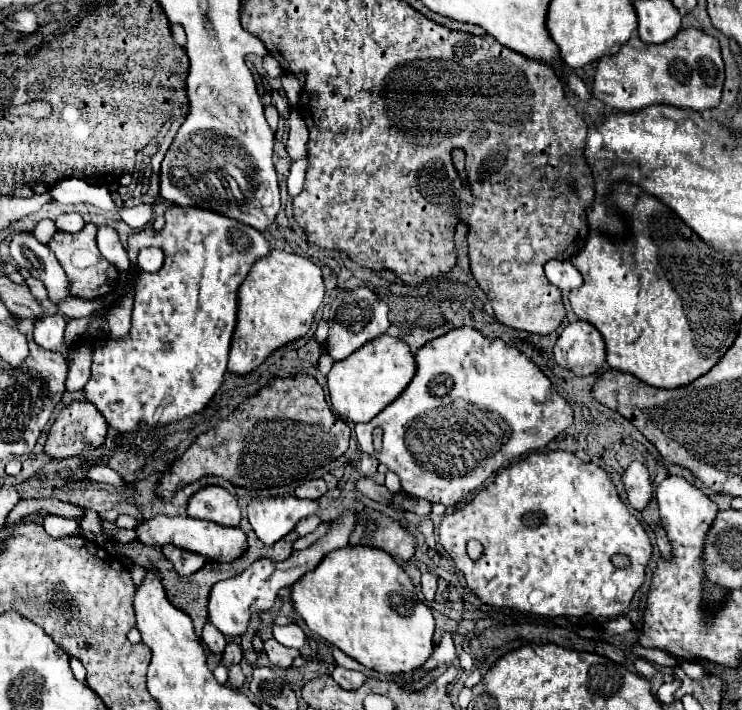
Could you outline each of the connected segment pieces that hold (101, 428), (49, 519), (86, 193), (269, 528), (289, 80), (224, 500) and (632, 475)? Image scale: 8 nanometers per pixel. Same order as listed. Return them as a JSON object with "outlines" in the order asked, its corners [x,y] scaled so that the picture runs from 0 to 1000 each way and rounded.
{"outlines":[[[[98,566],[77,583],[58,634],[66,645],[109,642],[120,628],[136,628],[142,611],[144,594],[133,577],[115,566]]],[[[63,724],[63,727],[61,727],[61,735],[58,735],[58,744],[61,744],[69,755],[74,755],[74,758],[96,755],[96,752],[104,752],[106,732],[93,732],[93,730],[82,730],[82,727]]],[[[88,251],[82,256],[77,256],[69,265],[69,279],[80,287],[105,287],[119,286],[139,293],[142,299],[154,297],[154,286],[150,282],[150,270],[147,265],[136,265],[136,262],[119,259],[104,251]]],[[[395,699],[357,701],[357,704],[341,704],[333,713],[333,727],[346,758],[354,766],[365,769],[384,752],[389,752],[406,730],[425,724],[427,715],[430,715],[427,707]]],[[[384,101],[384,104],[379,104],[379,115],[381,115],[381,127],[384,127],[384,132],[389,135],[392,149],[398,149],[400,141],[403,141],[403,132],[406,132],[406,118],[403,118],[403,113],[398,110],[398,104]]],[[[279,685],[268,690],[257,701],[252,713],[252,724],[257,730],[282,732],[301,741],[322,741],[322,730],[325,730],[319,701],[295,685]]],[[[850,651],[850,656],[840,668],[840,682],[845,690],[848,710],[856,718],[867,718],[880,699],[880,682],[877,682],[875,662],[864,651]]]]}

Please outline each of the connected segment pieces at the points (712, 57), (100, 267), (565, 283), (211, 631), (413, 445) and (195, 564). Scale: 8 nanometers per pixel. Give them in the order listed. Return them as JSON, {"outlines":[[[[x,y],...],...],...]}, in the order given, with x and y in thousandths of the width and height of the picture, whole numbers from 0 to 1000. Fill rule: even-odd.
{"outlines":[[[[939,39],[918,42],[894,62],[869,62],[858,48],[829,79],[815,79],[802,104],[799,135],[832,158],[861,158],[880,146],[902,146],[934,158],[958,155],[972,141],[974,82],[966,54]]],[[[115,315],[112,324],[101,327],[101,330],[77,327],[71,332],[71,338],[66,341],[69,355],[77,361],[80,372],[85,375],[85,380],[93,389],[96,414],[104,420],[139,420],[142,414],[155,411],[160,403],[160,380],[136,361],[136,355],[131,352],[128,332],[131,332],[131,318]]],[[[740,366],[735,372],[735,389],[759,411],[770,411],[786,400],[780,380],[767,366]]],[[[284,876],[276,879],[271,901],[274,901],[274,907],[282,913],[282,918],[287,918],[287,921],[301,921],[303,907],[306,907],[303,899],[301,899],[301,893],[295,893],[295,887],[292,887]]],[[[624,459],[624,462],[613,462],[608,465],[605,470],[600,473],[592,473],[581,482],[575,482],[570,490],[562,493],[559,499],[559,510],[562,510],[562,524],[557,530],[557,535],[551,538],[549,549],[543,549],[543,555],[538,555],[538,561],[532,566],[527,566],[527,572],[522,572],[522,577],[513,577],[500,594],[495,597],[481,597],[478,600],[478,611],[481,611],[481,620],[484,620],[484,628],[489,637],[500,639],[500,642],[508,642],[508,648],[513,654],[519,654],[527,665],[532,665],[540,676],[540,690],[551,699],[559,699],[559,701],[570,701],[570,704],[578,704],[578,707],[594,707],[597,713],[613,713],[619,707],[627,704],[627,699],[637,690],[643,690],[664,665],[670,665],[673,659],[689,654],[691,645],[699,645],[710,637],[718,637],[718,634],[729,634],[735,631],[753,608],[759,608],[761,603],[770,600],[772,594],[772,577],[770,572],[743,546],[743,538],[740,532],[710,504],[705,501],[697,490],[691,487],[683,487],[678,479],[659,479],[659,476],[651,476],[648,468],[643,468],[640,462],[632,462],[632,459]],[[513,600],[516,603],[516,634],[513,637],[505,637],[503,634],[503,623],[500,623],[500,608]]],[[[230,766],[220,769],[217,777],[220,777],[220,783],[233,794],[236,806],[241,806],[244,811],[257,811],[257,808],[263,808],[263,806],[279,792],[276,783],[268,783],[268,780],[244,775],[244,772],[230,769]]]]}

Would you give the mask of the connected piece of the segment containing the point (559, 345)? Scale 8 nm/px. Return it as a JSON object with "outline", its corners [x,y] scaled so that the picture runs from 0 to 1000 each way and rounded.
{"outline":[[[791,451],[767,456],[748,482],[748,510],[778,530],[805,527],[815,513],[815,479]]]}

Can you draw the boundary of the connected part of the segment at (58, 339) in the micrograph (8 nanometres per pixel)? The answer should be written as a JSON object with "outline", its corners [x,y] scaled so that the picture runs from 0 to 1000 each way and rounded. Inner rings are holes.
{"outline":[[[82,442],[71,445],[58,445],[53,454],[47,454],[47,482],[69,496],[85,496],[93,501],[93,490],[85,487],[85,465],[88,465],[88,451]]]}

